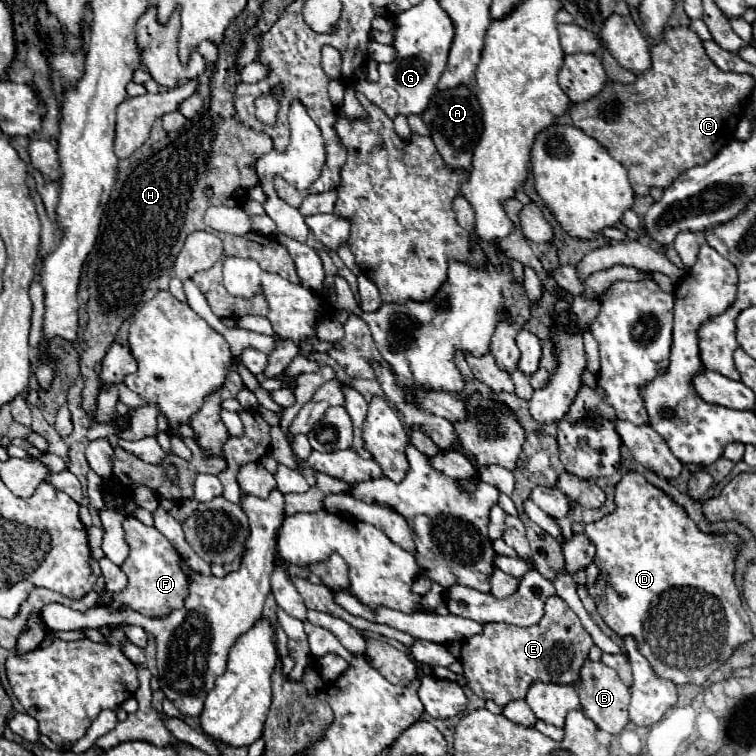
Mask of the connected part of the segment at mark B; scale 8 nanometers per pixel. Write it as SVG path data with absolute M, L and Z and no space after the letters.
M587 659L583 669L581 669L581 687L579 687L579 697L581 697L581 705L585 709L585 715L595 721L595 725L611 735L617 735L623 731L623 727L629 723L629 715L627 715L627 705L631 699L629 689L623 685L623 681L619 679L617 671L607 667L603 661L591 661Z

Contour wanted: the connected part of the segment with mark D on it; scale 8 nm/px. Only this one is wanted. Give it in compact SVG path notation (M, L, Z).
M627 473L615 487L615 503L617 503L617 509L615 513L603 517L601 521L595 521L595 523L589 523L585 527L585 537L589 543L595 545L597 553L595 553L595 565L599 567L599 573L605 577L607 581L607 587L605 587L605 595L603 599L599 601L597 605L597 613L599 617L603 619L603 623L615 631L621 639L631 635L637 643L639 643L639 651L641 655L651 663L653 671L661 677L661 679L669 679L673 681L675 685L687 685L687 683L695 683L695 685L701 685L709 679L709 675L713 671L717 671L723 663L727 663L727 659L735 653L737 647L741 647L743 643L751 641L753 639L753 633L751 633L751 625L749 625L749 617L743 609L743 603L741 603L741 597L739 597L739 591L735 587L735 581L733 581L733 573L735 573L735 553L737 553L737 543L741 541L737 535L725 535L725 537L717 537L717 535L707 535L707 533L701 533L697 529L697 525L687 517L685 509L679 507L677 503L673 503L661 489L655 489L651 483L647 483L647 479L639 473Z

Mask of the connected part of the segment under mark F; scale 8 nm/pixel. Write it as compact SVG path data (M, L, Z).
M125 517L123 529L125 529L125 541L129 545L129 557L125 559L121 569L129 577L129 583L127 583L127 589L121 593L107 591L101 603L111 609L129 605L133 611L151 619L157 619L157 617L161 619L161 617L167 617L171 611L181 609L189 595L189 577L181 569L181 557L177 549L155 527L147 527L135 517Z

